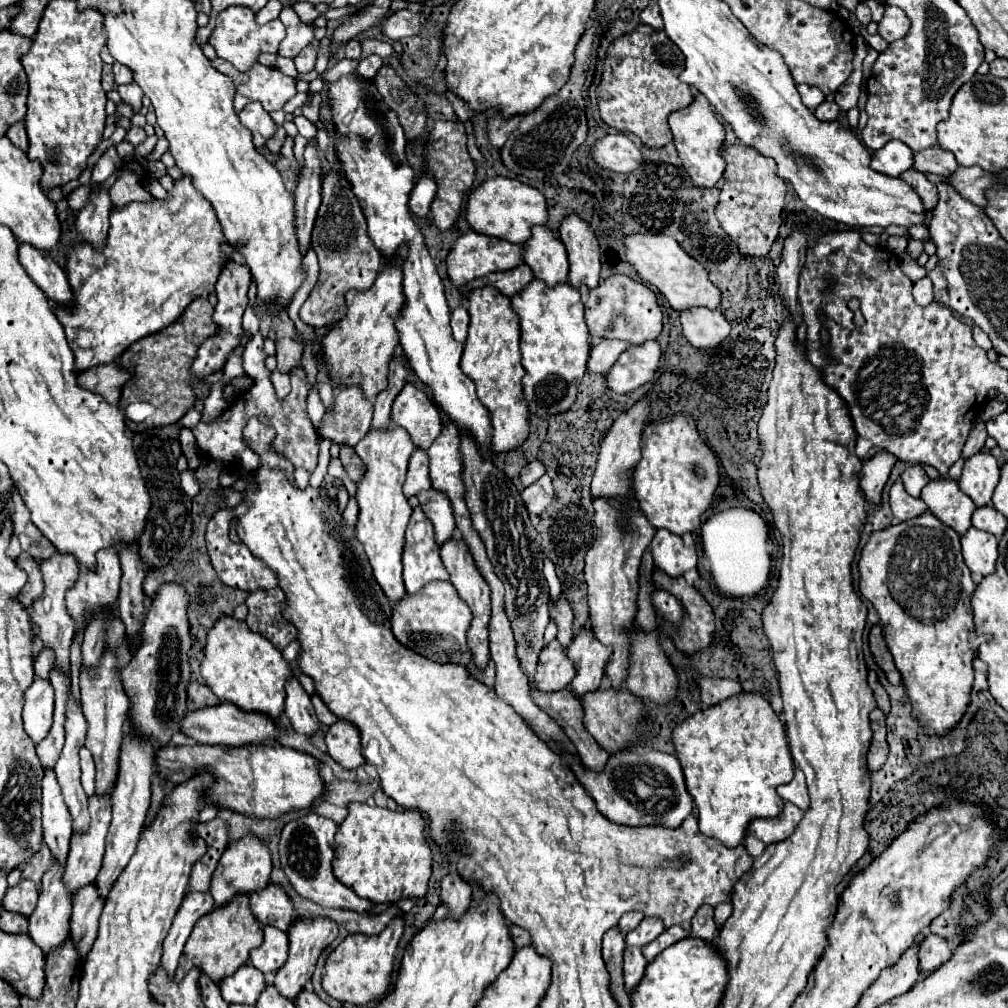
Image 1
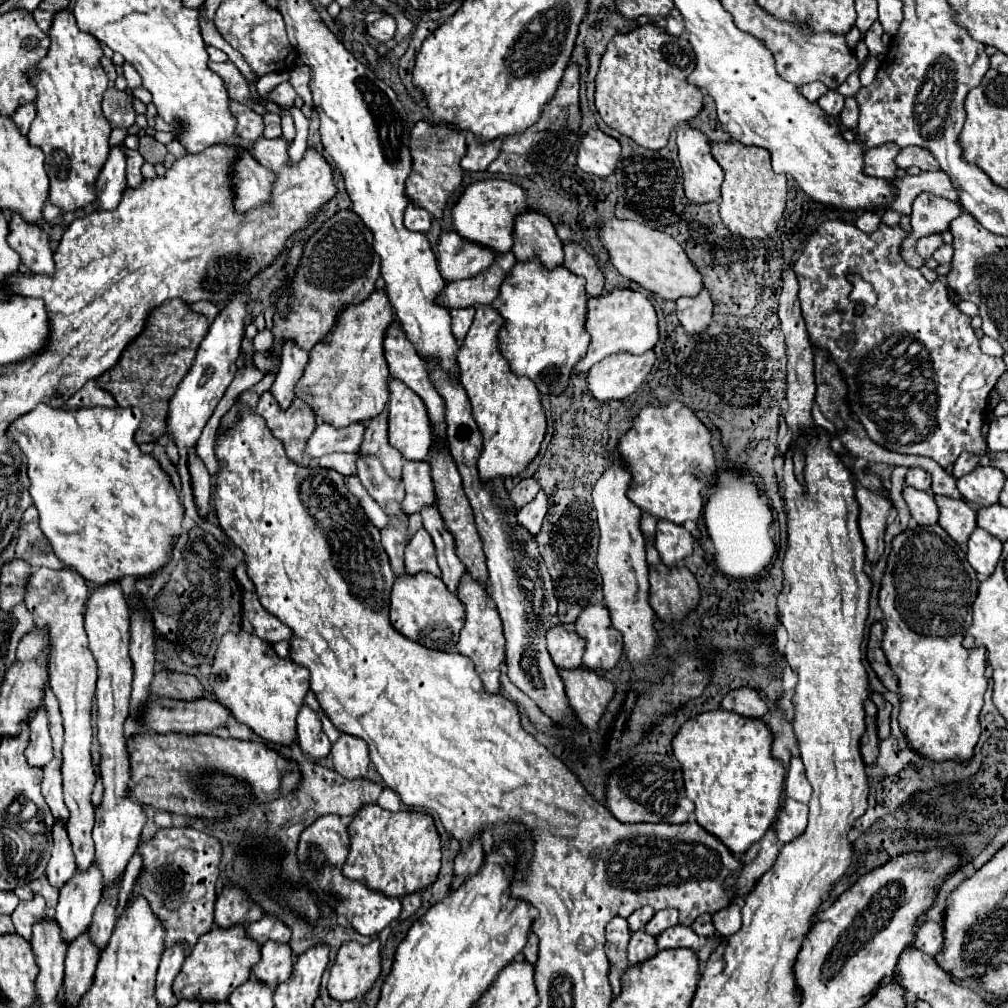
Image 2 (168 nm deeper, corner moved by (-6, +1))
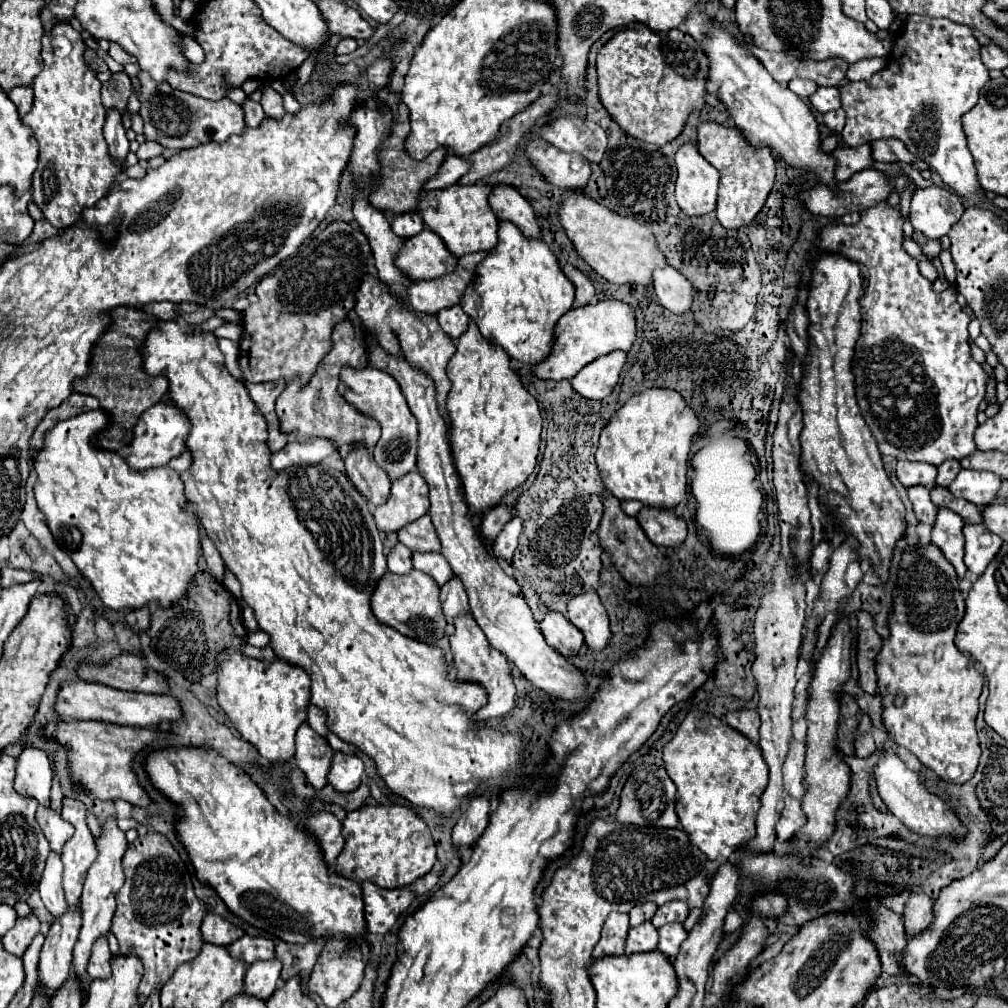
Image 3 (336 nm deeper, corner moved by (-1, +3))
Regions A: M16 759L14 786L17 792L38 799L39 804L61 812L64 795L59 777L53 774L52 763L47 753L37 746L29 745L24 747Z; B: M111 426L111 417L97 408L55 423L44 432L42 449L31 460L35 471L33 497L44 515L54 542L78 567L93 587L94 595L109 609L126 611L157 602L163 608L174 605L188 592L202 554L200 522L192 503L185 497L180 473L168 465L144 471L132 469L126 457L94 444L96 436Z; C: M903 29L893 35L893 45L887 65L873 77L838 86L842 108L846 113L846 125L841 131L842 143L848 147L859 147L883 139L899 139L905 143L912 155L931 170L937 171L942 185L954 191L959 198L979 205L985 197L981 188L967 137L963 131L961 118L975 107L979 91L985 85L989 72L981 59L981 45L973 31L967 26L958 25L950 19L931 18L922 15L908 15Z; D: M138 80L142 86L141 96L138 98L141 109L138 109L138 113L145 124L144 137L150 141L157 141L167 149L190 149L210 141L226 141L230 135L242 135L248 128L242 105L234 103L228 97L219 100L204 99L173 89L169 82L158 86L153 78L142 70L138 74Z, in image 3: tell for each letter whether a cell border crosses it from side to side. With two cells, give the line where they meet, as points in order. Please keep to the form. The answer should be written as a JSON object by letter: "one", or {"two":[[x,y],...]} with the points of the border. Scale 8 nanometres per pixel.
{"A":{"two":[[54,776],[51,779],[49,789],[50,805]]},"B":"one","C":"one","D":"one"}

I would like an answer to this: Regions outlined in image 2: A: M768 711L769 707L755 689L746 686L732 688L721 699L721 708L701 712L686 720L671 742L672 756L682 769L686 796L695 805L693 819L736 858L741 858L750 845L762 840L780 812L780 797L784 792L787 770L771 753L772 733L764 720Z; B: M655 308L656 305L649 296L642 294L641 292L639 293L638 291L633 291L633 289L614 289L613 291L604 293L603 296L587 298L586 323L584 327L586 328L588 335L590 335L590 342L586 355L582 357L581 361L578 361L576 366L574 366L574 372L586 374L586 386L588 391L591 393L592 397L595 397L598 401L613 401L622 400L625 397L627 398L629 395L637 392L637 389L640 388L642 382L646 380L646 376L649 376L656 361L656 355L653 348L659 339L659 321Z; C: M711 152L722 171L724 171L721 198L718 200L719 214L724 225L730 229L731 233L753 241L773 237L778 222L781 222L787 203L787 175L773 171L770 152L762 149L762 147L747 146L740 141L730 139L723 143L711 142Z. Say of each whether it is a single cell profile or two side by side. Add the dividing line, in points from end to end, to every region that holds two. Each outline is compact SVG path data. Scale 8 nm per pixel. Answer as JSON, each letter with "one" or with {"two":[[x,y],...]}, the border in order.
{"A":{"two":[[721,708],[732,710],[742,716],[761,718],[763,720]]},"B":{"two":[[652,350],[646,350],[639,354],[626,351],[615,352],[596,362],[586,374]]},"C":"one"}

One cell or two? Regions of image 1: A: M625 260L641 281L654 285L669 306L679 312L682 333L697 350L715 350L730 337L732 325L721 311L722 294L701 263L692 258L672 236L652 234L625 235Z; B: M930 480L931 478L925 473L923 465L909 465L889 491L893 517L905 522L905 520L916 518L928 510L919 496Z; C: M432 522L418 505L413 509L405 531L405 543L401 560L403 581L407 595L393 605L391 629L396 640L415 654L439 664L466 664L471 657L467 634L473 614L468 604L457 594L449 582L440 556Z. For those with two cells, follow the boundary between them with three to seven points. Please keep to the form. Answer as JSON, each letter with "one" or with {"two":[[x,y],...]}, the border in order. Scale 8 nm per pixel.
{"A":{"two":[[720,309],[695,306],[682,310],[679,313]]},"B":{"two":[[900,478],[903,487],[911,495],[918,497]]},"C":{"two":[[448,581],[440,579],[430,581],[411,595],[407,595]]}}

